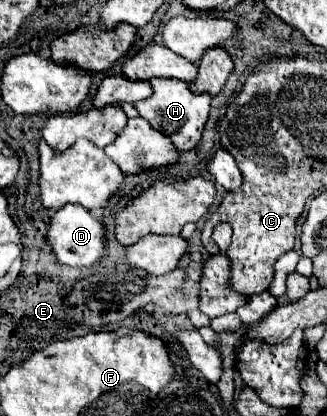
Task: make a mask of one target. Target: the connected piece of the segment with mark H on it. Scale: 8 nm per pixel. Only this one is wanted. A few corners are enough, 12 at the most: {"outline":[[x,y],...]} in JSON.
{"outline":[[152,78],[136,102],[144,120],[180,152],[200,144],[212,96]]}

